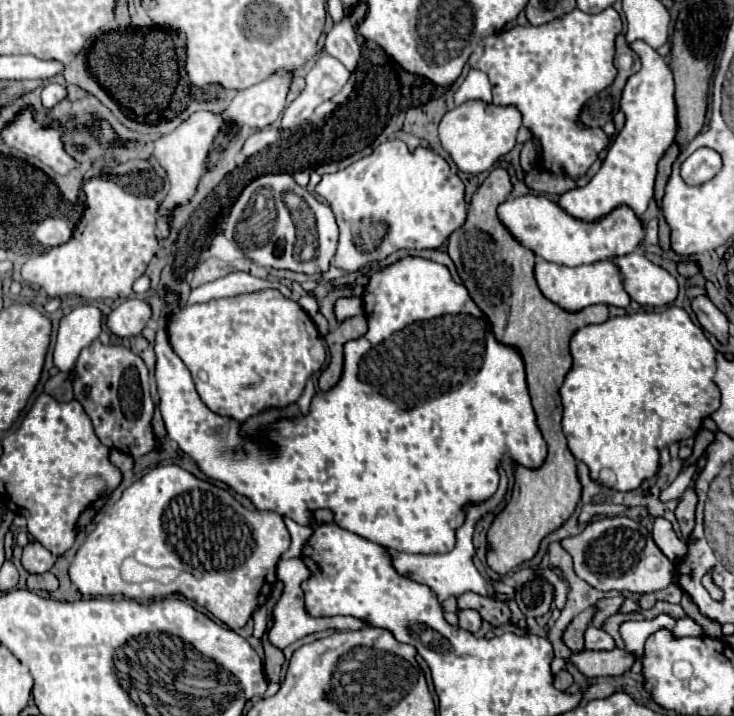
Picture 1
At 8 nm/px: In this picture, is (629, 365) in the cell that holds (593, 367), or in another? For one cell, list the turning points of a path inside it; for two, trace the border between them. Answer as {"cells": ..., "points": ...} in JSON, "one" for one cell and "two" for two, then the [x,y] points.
{"cells":"one","points":[[602,368],[614,376]]}

